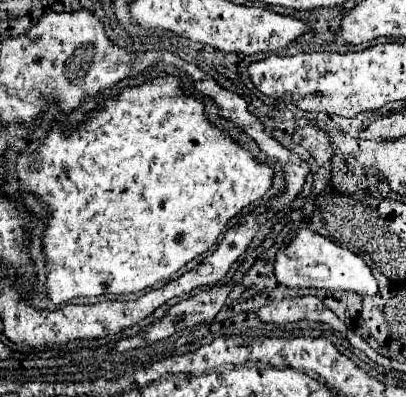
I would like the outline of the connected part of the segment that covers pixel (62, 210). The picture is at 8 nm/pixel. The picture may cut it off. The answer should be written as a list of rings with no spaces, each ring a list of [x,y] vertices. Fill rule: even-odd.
[[[173,76],[125,88],[115,102],[109,100],[103,110],[91,112],[73,134],[65,136],[53,128],[39,146],[35,160],[33,154],[19,154],[17,158],[21,184],[31,192],[37,192],[41,200],[49,204],[53,214],[43,234],[43,252],[47,256],[47,296],[55,304],[63,304],[79,296],[95,298],[139,290],[145,294],[157,282],[192,270],[216,250],[223,239],[221,232],[225,224],[235,214],[245,206],[248,207],[243,212],[250,212],[282,192],[285,174],[279,164],[275,164],[274,171],[273,177],[271,166],[253,160],[247,150],[211,126],[203,114],[203,104],[181,92],[179,80]],[[267,190],[263,200],[259,200]],[[199,254],[202,254],[202,261],[189,262]]]

